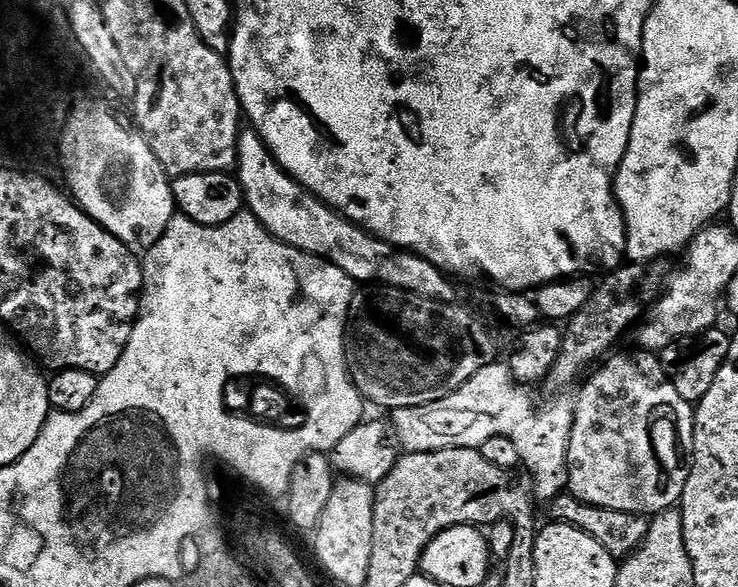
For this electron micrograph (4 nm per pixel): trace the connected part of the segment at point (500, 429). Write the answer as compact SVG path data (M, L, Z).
M490 362L478 370L470 382L438 402L395 409L391 413L390 428L405 453L437 452L451 448L479 450L482 442L490 438L510 438L514 446L518 446L523 469L529 472L527 475L530 477L533 497L539 503L542 501L542 504L549 504L562 492L576 406L569 399L556 400L545 408L536 408L528 392L531 391L527 387L516 383L507 363Z

